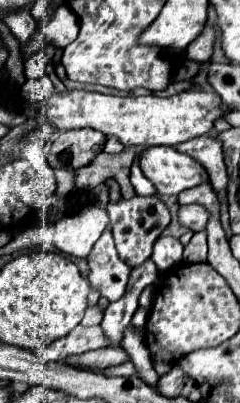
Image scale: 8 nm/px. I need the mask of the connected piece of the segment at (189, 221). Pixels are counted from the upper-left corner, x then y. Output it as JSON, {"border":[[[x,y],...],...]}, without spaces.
{"border":[[[183,205],[179,209],[179,223],[191,231],[203,231],[209,221],[209,211],[203,205]]]}

